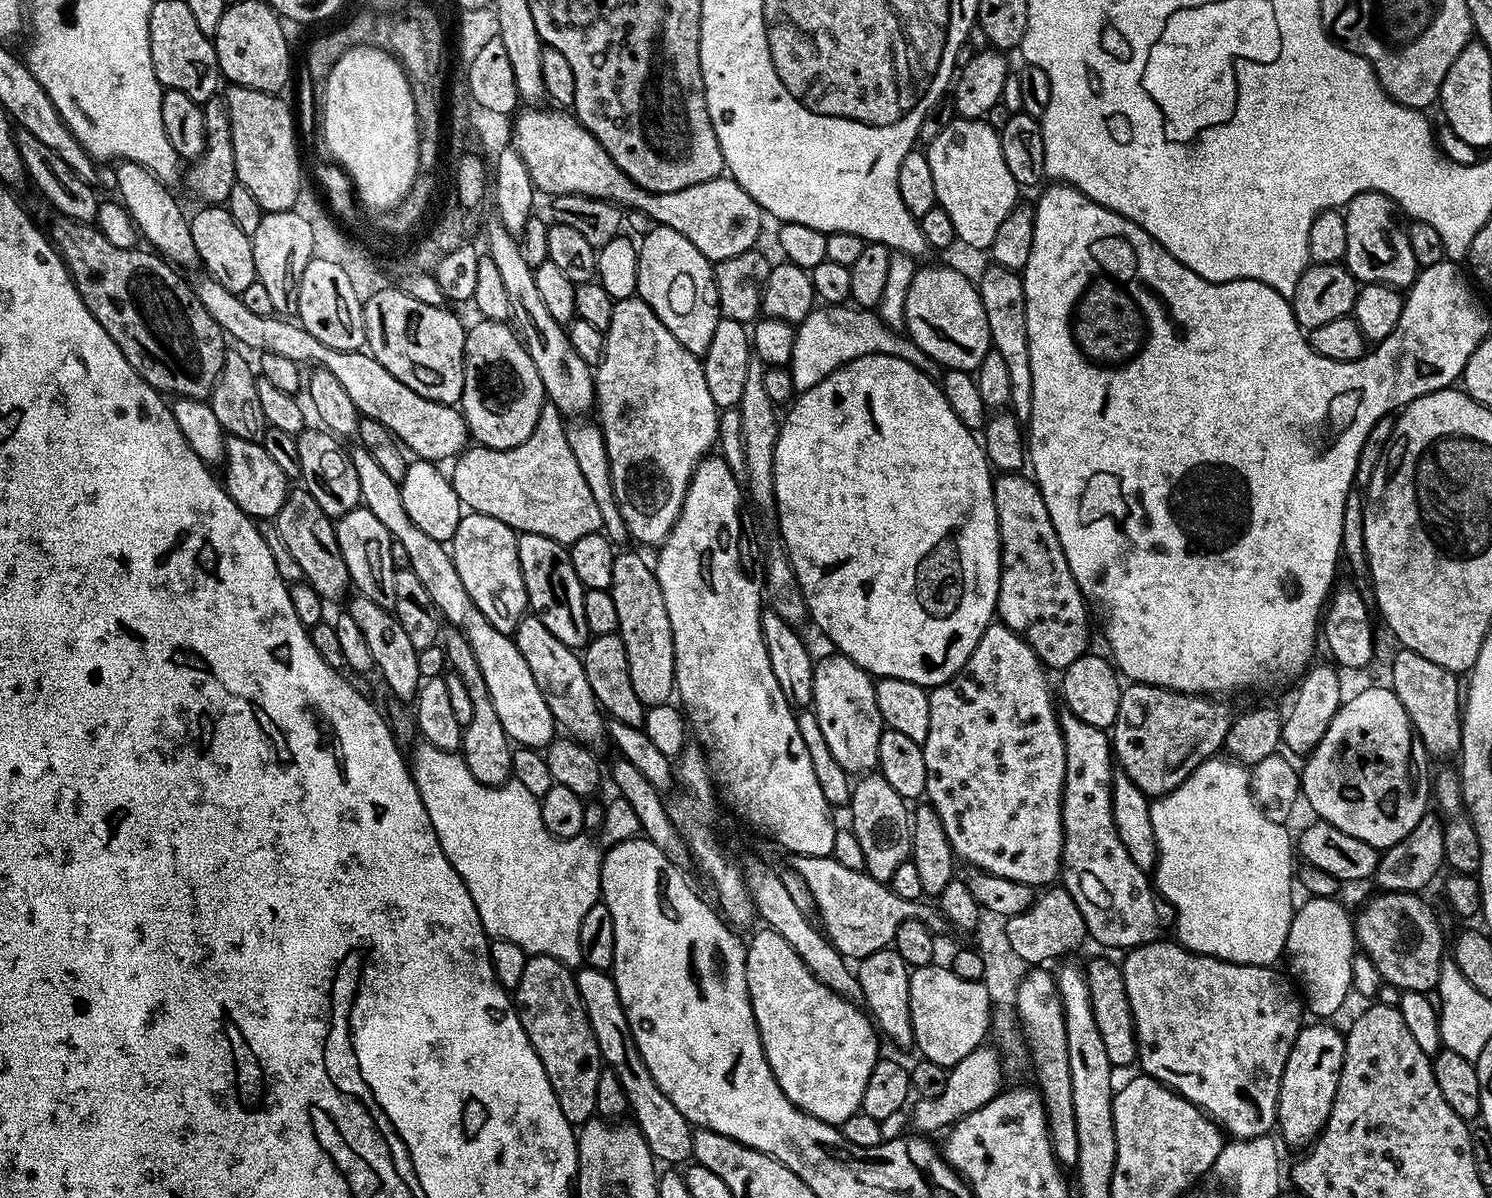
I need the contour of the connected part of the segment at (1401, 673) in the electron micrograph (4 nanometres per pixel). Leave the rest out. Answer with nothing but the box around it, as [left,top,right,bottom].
[1392,647,1462,757]

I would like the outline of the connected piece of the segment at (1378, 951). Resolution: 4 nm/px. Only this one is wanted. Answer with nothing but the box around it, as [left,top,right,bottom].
[1354,891,1446,992]

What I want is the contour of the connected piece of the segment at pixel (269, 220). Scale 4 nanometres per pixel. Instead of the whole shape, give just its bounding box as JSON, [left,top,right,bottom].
[252,211,313,313]

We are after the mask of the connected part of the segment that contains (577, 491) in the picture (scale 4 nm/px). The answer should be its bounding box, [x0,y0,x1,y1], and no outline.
[450,402,602,546]

